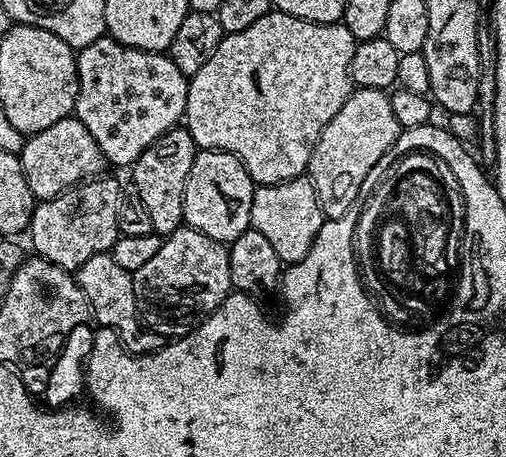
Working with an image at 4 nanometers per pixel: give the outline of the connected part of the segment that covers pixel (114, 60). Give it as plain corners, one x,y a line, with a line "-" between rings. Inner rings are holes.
105,34
76,52
76,69
78,98
74,115
82,122
82,126
86,126
86,130
90,130
90,138
98,142
98,150
102,150
109,165
131,166
142,150
150,147
163,132
169,132
183,121
189,77
184,76
182,70
174,66
172,57
163,52
131,48

